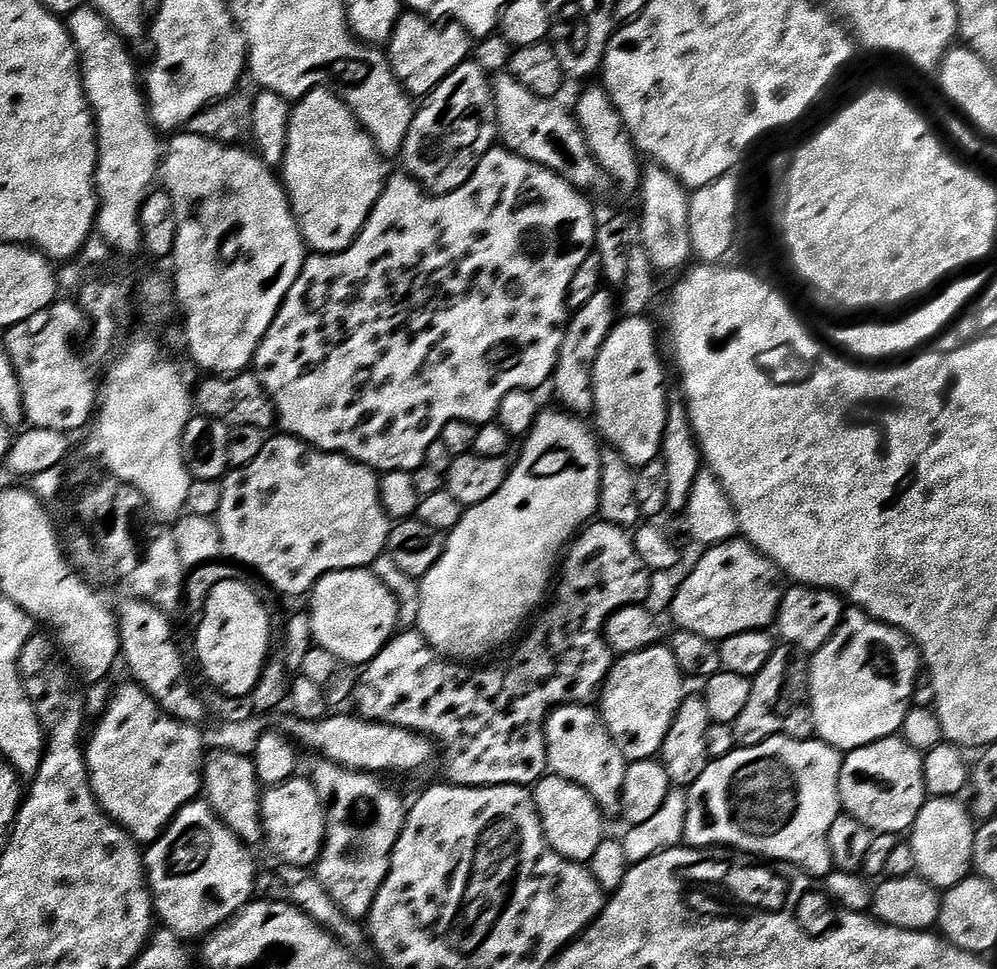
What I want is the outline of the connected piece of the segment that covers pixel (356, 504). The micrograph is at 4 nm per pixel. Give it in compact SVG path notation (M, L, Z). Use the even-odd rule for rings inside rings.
M279 435L273 440L272 437L265 439L262 454L258 454L258 458L254 458L254 462L241 468L232 468L222 481L224 489L222 490L222 506L220 507L218 523L224 543L223 555L237 560L240 564L245 564L248 568L253 568L266 583L273 584L282 595L307 597L315 588L316 583L326 574L375 565L377 563L375 560L380 555L385 555L388 537L392 534L394 524L388 511L384 509L384 500L380 497L380 476L373 469L367 468L365 464L359 464L357 460L352 460L349 456L341 453L322 452L319 448L313 448L312 445L305 444L303 440L298 440L294 436Z

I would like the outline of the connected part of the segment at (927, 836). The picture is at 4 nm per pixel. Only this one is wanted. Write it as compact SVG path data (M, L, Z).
M929 798L925 800L918 818L910 829L910 843L914 850L915 875L921 876L938 890L958 886L973 871L972 855L977 825L969 805L960 798Z

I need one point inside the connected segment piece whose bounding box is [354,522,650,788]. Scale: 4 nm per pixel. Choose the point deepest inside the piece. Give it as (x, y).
(491, 721)

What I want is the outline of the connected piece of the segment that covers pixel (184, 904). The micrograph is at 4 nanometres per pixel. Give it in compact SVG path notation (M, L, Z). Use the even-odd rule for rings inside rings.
M197 798L185 806L143 853L159 923L185 942L199 941L228 923L250 903L256 890L258 868L252 865L248 852L251 851L222 823L211 804Z

